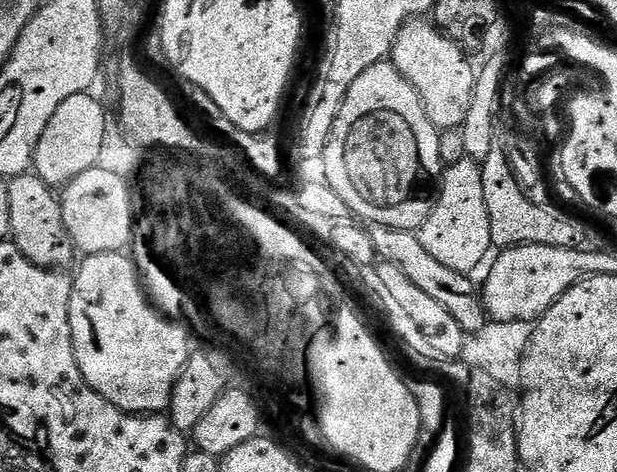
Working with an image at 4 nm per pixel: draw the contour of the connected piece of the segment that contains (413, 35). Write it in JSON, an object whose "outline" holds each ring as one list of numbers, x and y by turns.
{"outline":[[427,20,404,23,395,38,389,58,395,63,397,72,401,72,401,76,405,76,405,80,413,84,425,108,425,116,429,116,436,130,458,131,469,112,476,71,473,66,471,70,470,64,467,63,468,55,463,47,445,37,430,21,423,21]]}

